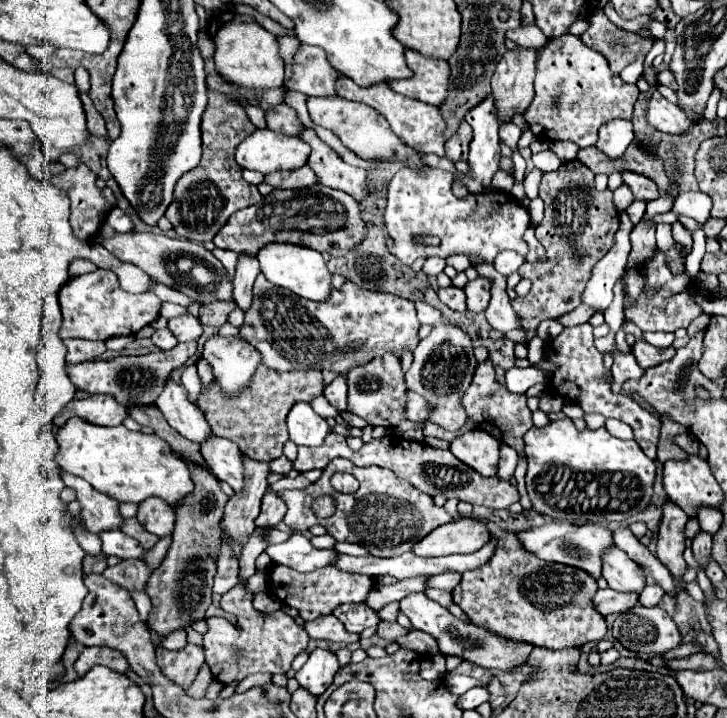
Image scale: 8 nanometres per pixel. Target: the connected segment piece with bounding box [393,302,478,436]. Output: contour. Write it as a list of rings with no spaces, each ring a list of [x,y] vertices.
[[[416,302],[416,310],[418,310],[418,320],[424,324],[434,324],[434,330],[416,346],[414,362],[412,362],[410,370],[406,372],[406,386],[408,386],[408,390],[426,398],[426,402],[430,404],[430,412],[428,412],[426,420],[418,420],[418,422],[402,420],[394,427],[393,434],[399,436],[412,428],[424,428],[428,422],[434,422],[450,432],[460,430],[468,420],[466,410],[462,408],[462,396],[464,396],[466,388],[470,386],[470,380],[478,366],[478,362],[474,358],[474,348],[472,348],[470,336],[466,332],[462,332],[460,328],[444,326],[440,322],[440,310],[436,310],[434,306],[430,306],[426,302]]]

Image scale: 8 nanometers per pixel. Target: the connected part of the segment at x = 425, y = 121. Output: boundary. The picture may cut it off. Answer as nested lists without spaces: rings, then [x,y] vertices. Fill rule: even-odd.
[[[338,76],[338,84],[336,84],[336,94],[346,98],[346,100],[356,100],[356,102],[364,102],[370,108],[374,108],[378,114],[382,114],[392,132],[402,138],[408,146],[412,146],[414,150],[422,152],[422,154],[438,154],[444,156],[444,142],[442,142],[442,128],[446,128],[438,108],[430,106],[430,104],[422,104],[420,100],[402,96],[394,90],[390,90],[386,84],[372,84],[370,88],[362,88],[358,84],[354,84],[354,80],[350,80],[348,76]]]

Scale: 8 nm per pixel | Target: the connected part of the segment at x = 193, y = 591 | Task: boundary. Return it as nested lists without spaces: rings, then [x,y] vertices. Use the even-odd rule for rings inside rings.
[[[190,460],[184,462],[190,468],[194,492],[190,492],[190,496],[186,496],[186,500],[182,500],[182,504],[178,504],[176,508],[176,526],[172,532],[174,542],[164,562],[158,566],[158,570],[154,570],[146,590],[152,600],[148,626],[154,628],[160,636],[166,636],[178,628],[186,628],[194,620],[204,618],[204,612],[212,602],[212,580],[216,574],[216,564],[208,556],[206,538],[214,532],[214,546],[216,546],[216,534],[220,534],[218,522],[222,518],[222,510],[228,500],[228,496],[220,490],[216,476],[206,466],[190,464]]]

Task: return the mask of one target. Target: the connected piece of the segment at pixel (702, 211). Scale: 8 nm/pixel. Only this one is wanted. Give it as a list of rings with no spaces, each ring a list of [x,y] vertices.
[[[682,192],[676,202],[674,208],[666,214],[660,214],[654,218],[656,224],[660,222],[676,222],[680,216],[690,216],[694,220],[698,220],[700,224],[706,222],[706,218],[710,218],[710,196],[706,196],[704,192]]]

